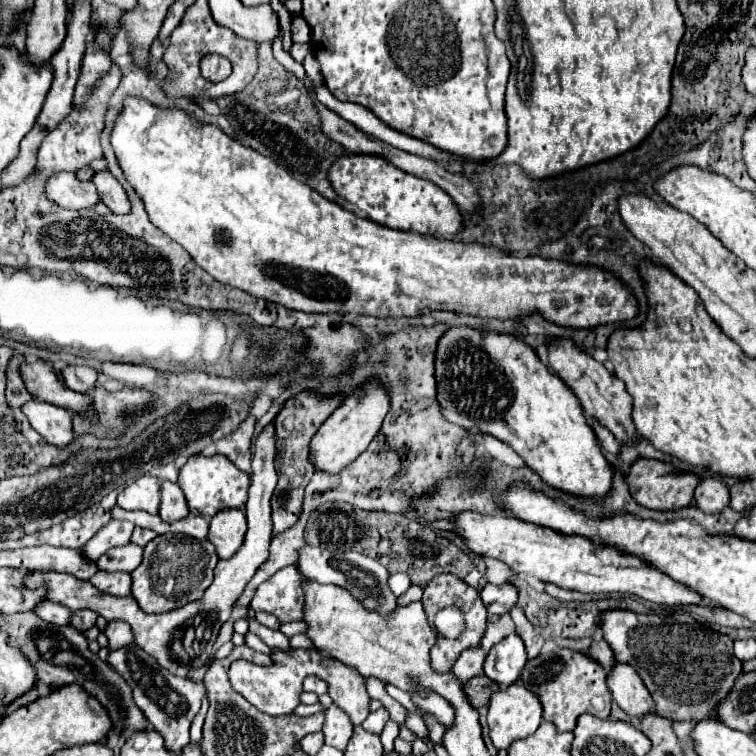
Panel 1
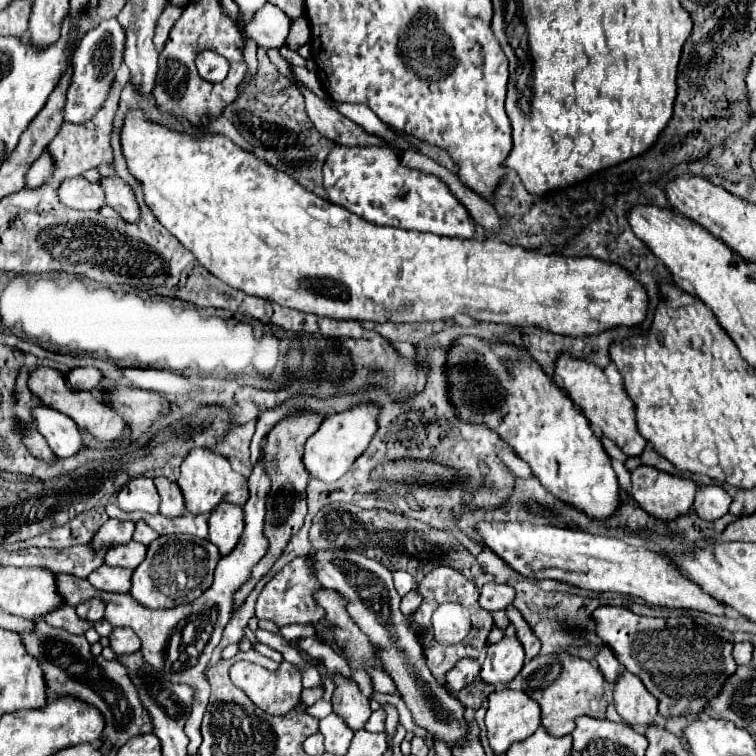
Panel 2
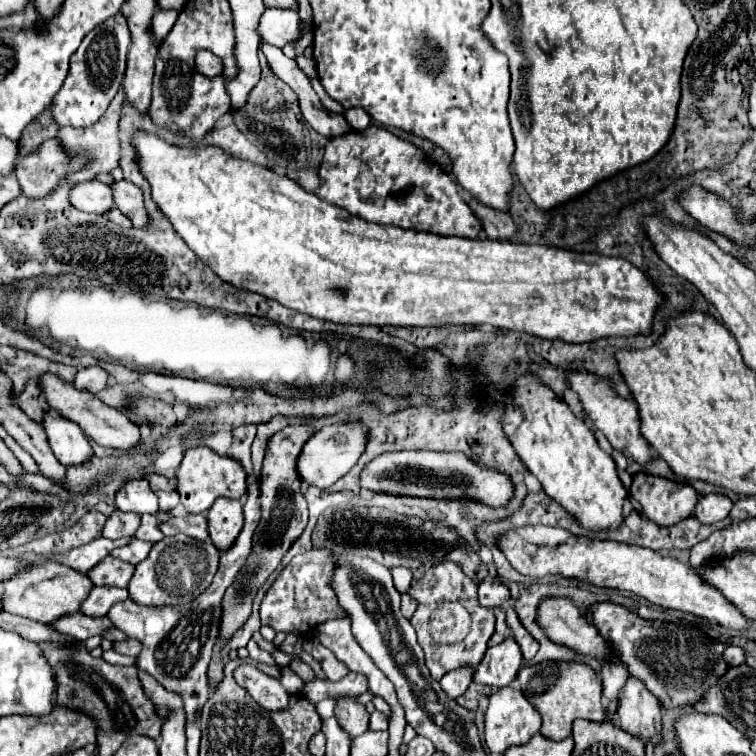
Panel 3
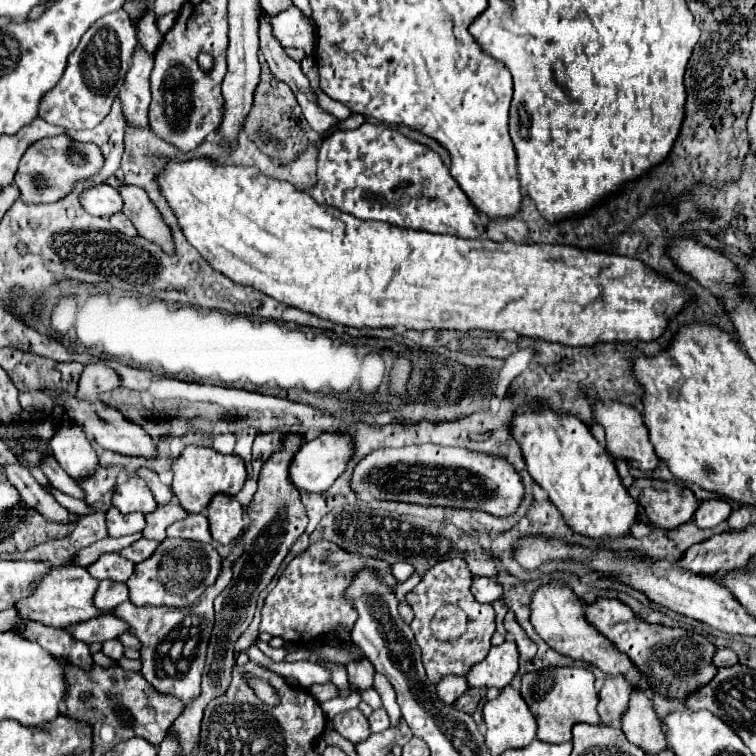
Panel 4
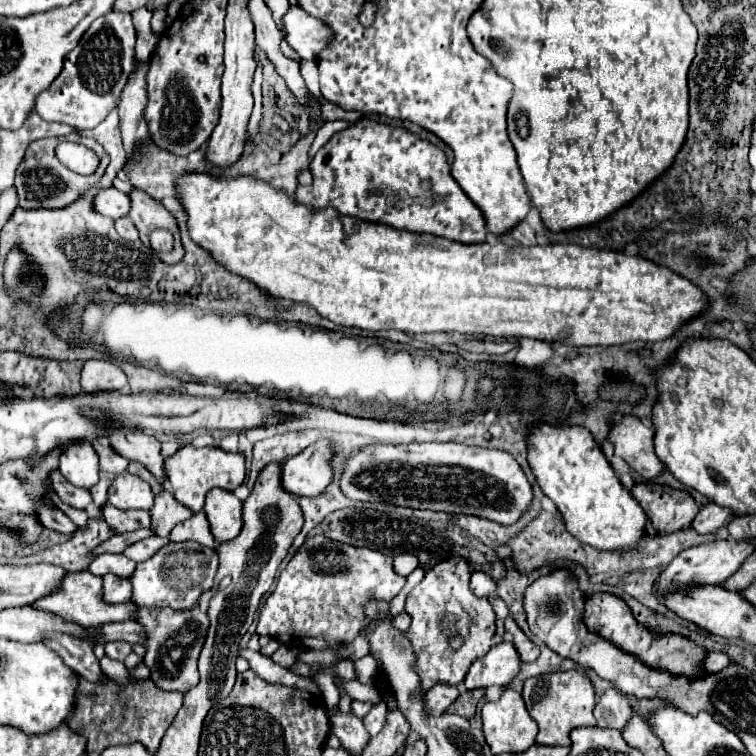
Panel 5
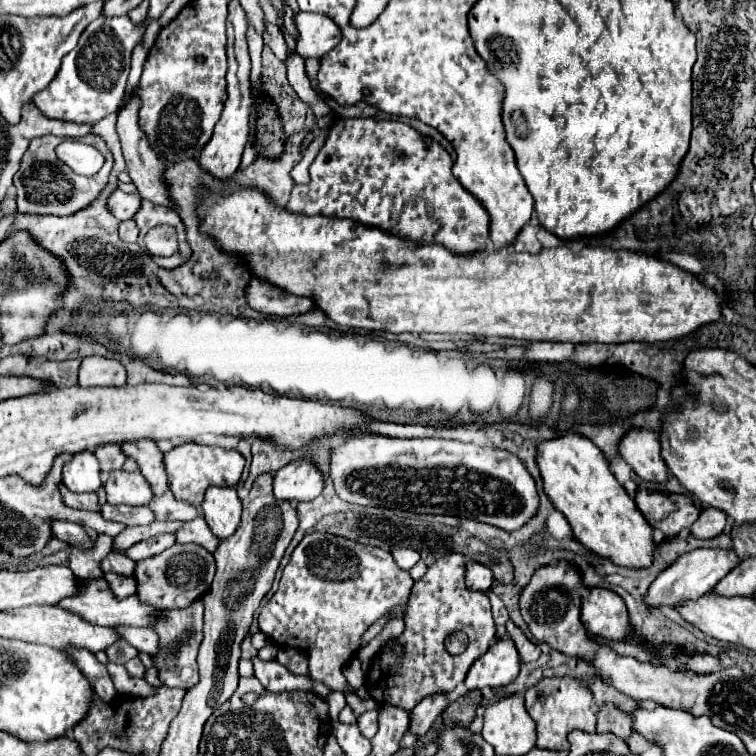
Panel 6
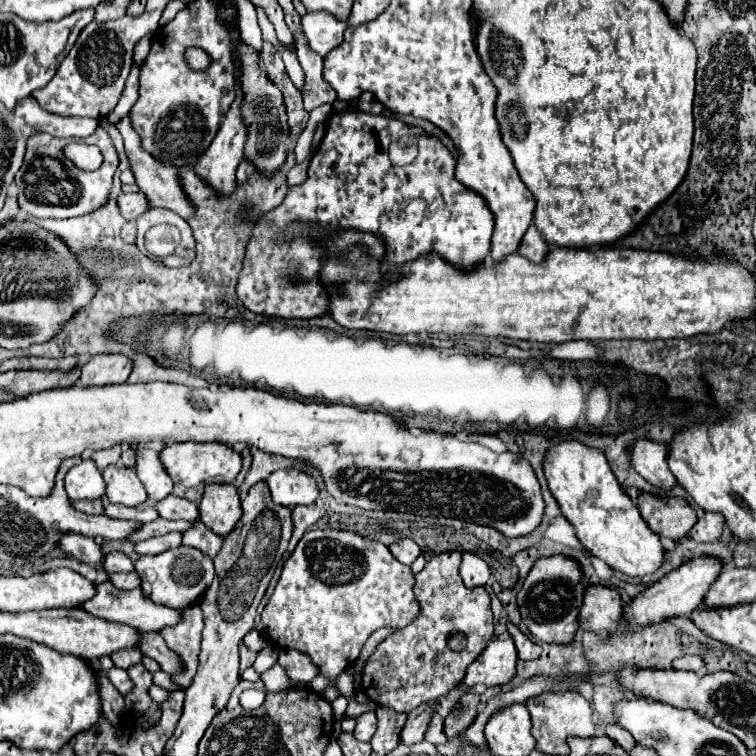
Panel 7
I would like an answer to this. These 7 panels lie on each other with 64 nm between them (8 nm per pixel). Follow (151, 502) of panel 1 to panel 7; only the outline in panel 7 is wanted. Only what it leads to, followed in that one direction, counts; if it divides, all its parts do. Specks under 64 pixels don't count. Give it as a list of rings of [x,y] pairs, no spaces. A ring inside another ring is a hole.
[[[106,466],[102,470],[102,476],[106,480],[106,498],[112,504],[124,504],[124,506],[138,506],[140,502],[146,502],[146,490],[142,482],[136,476],[134,468],[126,466]]]

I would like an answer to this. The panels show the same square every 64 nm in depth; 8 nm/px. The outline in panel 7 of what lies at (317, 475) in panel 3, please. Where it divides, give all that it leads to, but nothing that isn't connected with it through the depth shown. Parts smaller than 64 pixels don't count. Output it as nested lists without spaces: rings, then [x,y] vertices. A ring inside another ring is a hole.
[[[276,470],[266,480],[274,504],[280,506],[308,506],[318,498],[318,486],[312,476],[298,470]]]

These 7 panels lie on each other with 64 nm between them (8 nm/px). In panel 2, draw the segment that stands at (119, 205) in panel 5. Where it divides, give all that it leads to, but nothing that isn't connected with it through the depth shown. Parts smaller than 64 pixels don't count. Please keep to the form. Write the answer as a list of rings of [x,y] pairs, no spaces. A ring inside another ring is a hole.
[[[70,178],[60,186],[60,200],[74,210],[100,210],[106,204],[104,188],[98,182]]]

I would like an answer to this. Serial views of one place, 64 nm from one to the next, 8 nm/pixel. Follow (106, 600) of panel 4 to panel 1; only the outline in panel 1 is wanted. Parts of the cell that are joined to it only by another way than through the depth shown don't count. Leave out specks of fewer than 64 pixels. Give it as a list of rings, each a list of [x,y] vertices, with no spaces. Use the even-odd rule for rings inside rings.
[[[78,610],[78,612],[72,614],[72,626],[76,630],[80,628],[80,632],[84,632],[86,628],[92,628],[94,626],[96,618],[98,618],[98,614],[94,610]]]

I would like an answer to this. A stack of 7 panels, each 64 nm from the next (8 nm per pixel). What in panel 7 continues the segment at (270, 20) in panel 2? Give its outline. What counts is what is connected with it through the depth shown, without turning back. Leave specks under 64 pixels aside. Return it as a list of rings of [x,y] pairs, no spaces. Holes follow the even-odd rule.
[[[308,12],[302,18],[302,26],[310,48],[320,56],[326,56],[332,48],[336,48],[346,30],[346,24],[336,20],[330,12]]]

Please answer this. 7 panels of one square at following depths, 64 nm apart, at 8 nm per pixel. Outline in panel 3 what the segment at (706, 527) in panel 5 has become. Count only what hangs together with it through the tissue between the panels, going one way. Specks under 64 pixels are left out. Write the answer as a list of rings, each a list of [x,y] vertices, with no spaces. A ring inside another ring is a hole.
[[[708,494],[708,496],[700,496],[694,516],[702,522],[702,524],[714,524],[720,522],[728,516],[728,512],[732,510],[732,502],[728,496],[722,494]]]

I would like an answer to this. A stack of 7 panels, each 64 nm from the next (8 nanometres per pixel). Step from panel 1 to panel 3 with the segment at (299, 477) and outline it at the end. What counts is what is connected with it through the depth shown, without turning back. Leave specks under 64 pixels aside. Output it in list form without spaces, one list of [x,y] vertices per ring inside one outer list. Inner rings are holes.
[[[286,426],[278,434],[270,438],[262,474],[260,474],[260,508],[262,508],[262,518],[260,524],[254,530],[252,536],[252,554],[246,558],[244,566],[240,568],[236,580],[232,586],[224,592],[222,598],[222,622],[220,622],[220,632],[212,650],[212,660],[208,666],[208,684],[210,690],[214,692],[222,678],[224,678],[224,664],[228,660],[228,654],[222,654],[222,648],[232,640],[232,636],[246,624],[246,620],[252,614],[252,600],[256,592],[262,588],[262,584],[268,580],[268,576],[278,568],[282,562],[284,554],[292,546],[292,542],[304,532],[308,524],[308,508],[306,500],[300,490],[300,478],[296,478],[296,458],[304,446],[304,442],[310,438],[312,428],[310,426]]]

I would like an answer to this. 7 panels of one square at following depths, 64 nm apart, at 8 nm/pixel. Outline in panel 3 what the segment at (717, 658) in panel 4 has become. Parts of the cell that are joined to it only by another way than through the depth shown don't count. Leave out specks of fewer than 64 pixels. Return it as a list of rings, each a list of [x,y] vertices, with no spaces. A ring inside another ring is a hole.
[[[728,646],[726,650],[724,650],[724,662],[732,668],[732,666],[740,666],[742,662],[744,662],[744,652],[742,652],[742,648],[738,648],[738,646]]]

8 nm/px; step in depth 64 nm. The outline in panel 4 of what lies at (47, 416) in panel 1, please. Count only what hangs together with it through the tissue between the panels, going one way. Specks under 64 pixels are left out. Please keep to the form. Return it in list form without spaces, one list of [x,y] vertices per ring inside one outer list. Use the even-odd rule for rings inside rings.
[[[82,428],[80,430],[60,430],[60,434],[52,438],[50,448],[54,452],[56,462],[76,482],[90,478],[98,468],[98,456]]]

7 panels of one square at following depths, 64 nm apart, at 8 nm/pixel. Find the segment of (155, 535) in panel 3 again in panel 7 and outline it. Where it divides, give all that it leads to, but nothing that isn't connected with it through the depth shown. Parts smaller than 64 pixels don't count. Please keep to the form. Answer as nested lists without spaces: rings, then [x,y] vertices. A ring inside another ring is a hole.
[[[170,494],[168,498],[160,500],[156,504],[156,510],[160,514],[160,518],[166,520],[188,520],[188,522],[196,522],[198,520],[198,504],[188,502],[184,498],[178,498],[174,494]]]

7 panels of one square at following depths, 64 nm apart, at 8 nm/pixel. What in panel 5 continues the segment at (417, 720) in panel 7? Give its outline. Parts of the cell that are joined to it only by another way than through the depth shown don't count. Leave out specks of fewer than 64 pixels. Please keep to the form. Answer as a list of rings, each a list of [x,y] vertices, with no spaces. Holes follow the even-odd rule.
[[[436,686],[434,690],[428,690],[424,696],[424,710],[430,716],[440,716],[454,700],[458,698],[458,688],[456,686]]]

